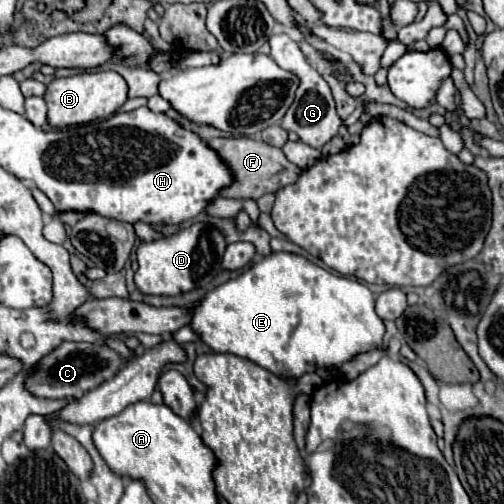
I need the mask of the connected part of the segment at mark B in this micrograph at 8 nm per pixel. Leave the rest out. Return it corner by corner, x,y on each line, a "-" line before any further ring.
84,72
70,78
54,78
46,86
44,100
48,104
48,124
52,128
66,128
74,124
86,124
98,118
110,118
128,98
126,82
114,72

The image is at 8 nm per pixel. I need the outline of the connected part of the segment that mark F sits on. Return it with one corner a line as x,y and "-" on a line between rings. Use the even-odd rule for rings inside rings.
212,138
206,142
230,168
232,184
222,188
218,196
222,198
252,198
258,200
266,192
276,192
280,186
292,184
302,170
296,172
298,166
288,162
280,148
274,148
266,142
252,140
252,138

